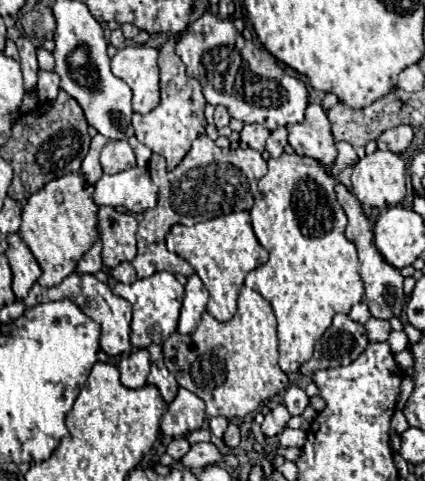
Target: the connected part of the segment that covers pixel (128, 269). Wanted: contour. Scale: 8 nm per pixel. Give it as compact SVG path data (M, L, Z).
M128 261L120 263L118 267L114 267L114 269L112 269L112 277L114 277L116 281L120 281L120 283L134 283L134 281L138 279L134 267L132 267Z

